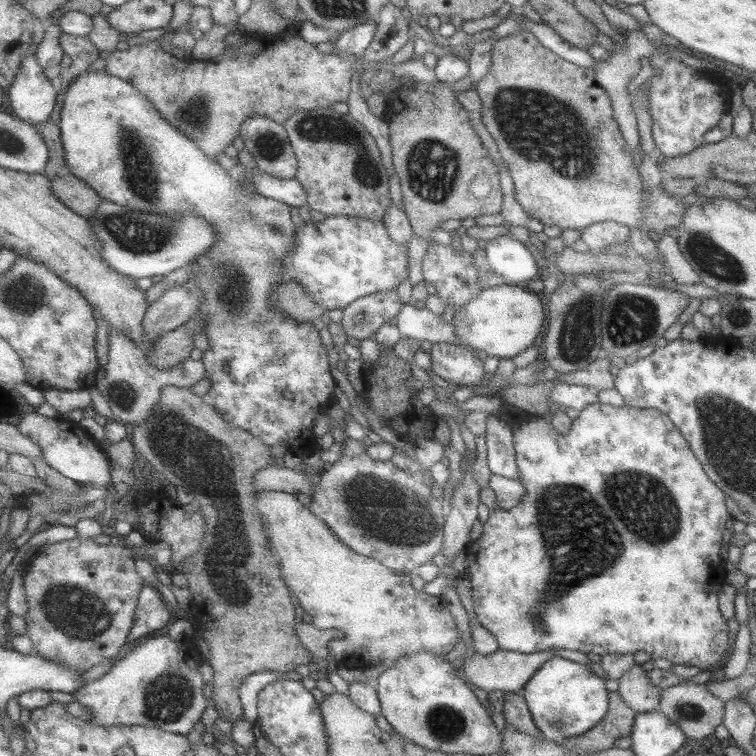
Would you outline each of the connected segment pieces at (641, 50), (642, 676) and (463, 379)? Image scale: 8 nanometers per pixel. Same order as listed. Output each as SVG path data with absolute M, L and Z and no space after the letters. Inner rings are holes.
M639 29L630 30L625 34L623 42L615 45L608 52L610 52L609 56L603 60L596 60L591 69L594 72L596 83L608 94L610 105L612 106L612 115L614 121L617 123L618 131L621 133L623 141L629 146L629 152L632 153L639 146L637 145L639 135L636 116L632 111L632 104L626 86L630 78L640 72L641 61L658 53L658 50L656 50L653 43Z
M635 664L618 679L617 690L623 703L637 713L651 713L659 704L661 690L651 685L647 672L641 666Z
M453 343L432 344L429 350L430 367L434 372L447 382L456 385L474 386L481 385L483 362L471 352L470 347Z

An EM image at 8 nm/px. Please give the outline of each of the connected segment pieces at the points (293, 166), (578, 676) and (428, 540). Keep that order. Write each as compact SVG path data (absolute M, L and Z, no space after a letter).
M267 116L251 117L247 118L242 124L240 134L245 148L256 159L256 165L259 169L281 179L293 179L297 177L299 161L284 123L278 124Z
M549 658L547 662L543 662L521 690L532 723L540 736L561 744L561 741L571 740L593 728L603 718L609 706L604 681L583 664L565 658Z
M367 450L355 456L344 455L335 464L327 466L327 472L324 469L319 474L311 512L321 518L351 550L380 560L396 572L408 574L415 574L416 568L440 552L444 544L443 508L421 482L421 476L410 473L407 468L397 468L391 460L374 459Z

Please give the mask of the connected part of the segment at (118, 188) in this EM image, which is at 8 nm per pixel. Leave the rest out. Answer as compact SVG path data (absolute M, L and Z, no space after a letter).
M104 68L93 73L86 72L72 82L68 94L66 94L66 99L63 101L59 125L62 130L62 139L65 151L67 152L67 163L69 169L71 169L71 174L88 183L105 200L116 202L117 204L121 204L121 206L145 213L169 216L169 218L173 218L173 216L179 218L183 210L193 211L195 215L201 215L201 217L207 219L213 225L214 232L216 232L213 246L189 264L198 264L198 271L191 282L195 283L203 291L203 295L205 295L200 312L197 312L197 315L200 313L206 318L204 334L207 336L208 344L210 345L210 349L203 352L201 358L206 365L206 378L210 381L208 395L212 397L214 407L219 411L219 414L229 424L233 425L233 427L247 430L269 446L279 446L281 444L281 446L285 446L302 455L314 452L313 444L316 439L313 436L313 426L315 426L315 420L319 412L324 411L334 402L337 382L333 378L333 372L331 372L329 348L323 342L322 334L320 333L321 328L312 322L296 321L294 318L286 315L283 310L278 311L271 299L273 293L275 293L275 289L279 285L285 284L283 282L284 272L282 270L284 270L284 264L288 260L288 256L290 256L297 244L297 228L295 228L295 224L291 220L291 206L285 204L285 202L267 198L261 194L249 194L239 184L238 180L229 176L229 172L221 164L213 162L209 156L205 155L205 152L199 148L197 142L193 142L193 139L188 134L178 129L172 122L169 122L169 119L166 119L164 114L161 114L161 111L147 98L146 94L137 90L137 87L133 86L126 79L109 74Z

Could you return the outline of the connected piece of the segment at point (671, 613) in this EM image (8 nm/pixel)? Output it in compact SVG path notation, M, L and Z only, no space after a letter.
M597 401L579 411L578 416L571 421L571 428L565 436L557 435L545 416L527 416L524 421L510 427L516 479L523 485L524 494L518 503L508 510L490 511L487 520L482 524L482 533L476 538L477 548L474 540L471 540L471 546L467 546L471 554L467 554L465 568L469 575L477 623L496 639L498 649L523 654L542 652L546 649L566 649L588 654L592 658L603 654L634 654L643 651L649 654L651 660L662 658L670 661L672 665L695 666L706 670L710 666L722 663L724 667L729 660L729 657L725 656L728 649L728 627L717 609L717 591L726 578L721 534L725 530L725 522L731 517L725 507L723 492L705 476L701 464L689 450L687 441L675 429L669 417L655 409L638 409L627 405L613 407Z

